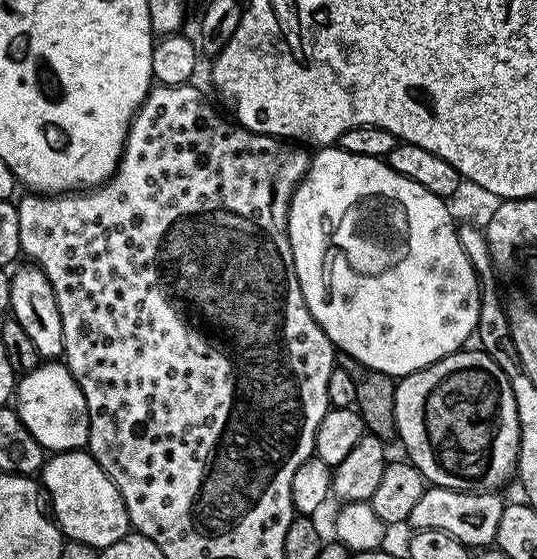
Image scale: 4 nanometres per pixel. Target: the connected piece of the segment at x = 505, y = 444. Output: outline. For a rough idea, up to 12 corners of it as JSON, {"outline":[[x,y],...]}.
{"outline":[[489,355],[396,384],[396,435],[433,487],[496,491],[520,422]]}

